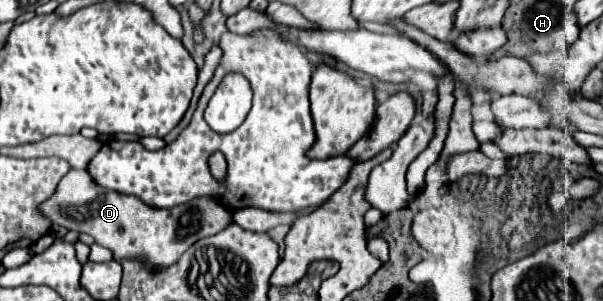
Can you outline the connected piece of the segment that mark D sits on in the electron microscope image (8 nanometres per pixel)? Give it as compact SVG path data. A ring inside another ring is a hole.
M76 169L62 177L54 195L48 197L38 211L58 213L64 217L66 229L92 235L98 245L112 251L114 261L122 263L122 259L142 259L150 269L174 265L198 239L212 237L230 225L230 213L210 197L194 199L174 209L154 209L132 195L98 187L86 171Z

